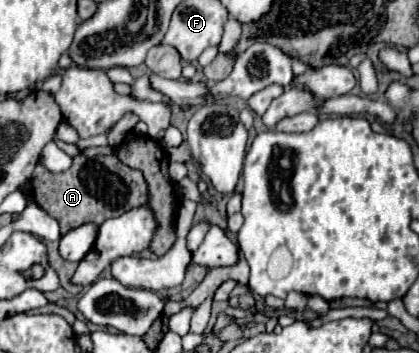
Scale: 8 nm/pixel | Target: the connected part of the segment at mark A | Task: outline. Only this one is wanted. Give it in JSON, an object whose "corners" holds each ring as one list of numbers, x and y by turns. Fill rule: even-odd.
{"corners":[[73,157,71,169,57,173,57,175,47,171,41,163,35,167,35,173,31,179,35,203,59,221,61,235,65,235,67,231,81,227,85,223,95,223,97,227,101,227,101,223,105,219,119,217,125,211,149,201,145,177,141,177,141,173,137,169,129,169,127,177,97,175,97,173,105,173,105,169,111,169,113,173,121,171,121,167,119,167,121,163,115,157,109,157,109,159,111,161,107,161,107,157,105,157,105,161,89,161,87,157],[85,161,87,161,87,165,85,165]]}

